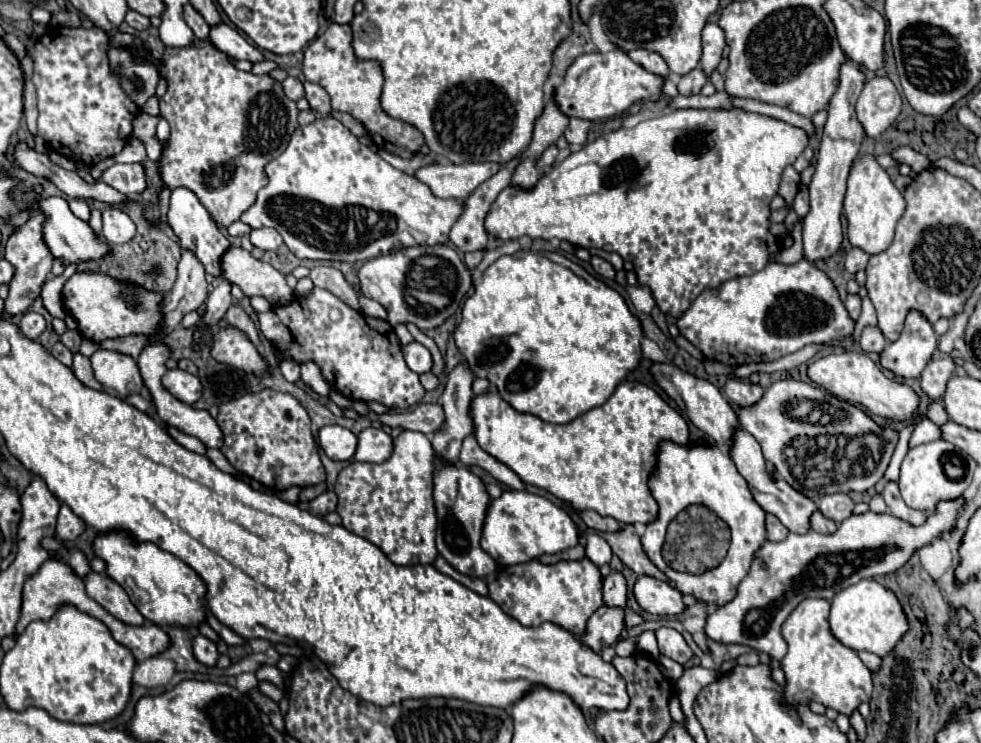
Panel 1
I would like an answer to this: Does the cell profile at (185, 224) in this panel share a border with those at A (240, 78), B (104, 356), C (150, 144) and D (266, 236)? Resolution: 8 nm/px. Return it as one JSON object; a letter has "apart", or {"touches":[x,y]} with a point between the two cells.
{"A":{"touches":[200,202]},"B":"apart","C":"apart","D":"apart"}

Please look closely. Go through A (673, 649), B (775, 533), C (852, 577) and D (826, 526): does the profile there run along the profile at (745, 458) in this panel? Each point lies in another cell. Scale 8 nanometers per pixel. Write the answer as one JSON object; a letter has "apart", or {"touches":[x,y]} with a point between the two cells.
{"A":"apart","B":{"touches":[780,522]},"C":{"touches":[799,532]},"D":{"touches":[810,517]}}

